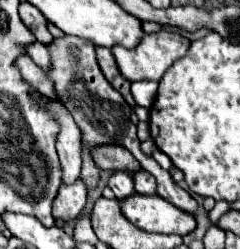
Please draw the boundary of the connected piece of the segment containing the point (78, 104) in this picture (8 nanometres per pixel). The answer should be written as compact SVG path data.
M61 36L61 38L53 38L53 42L45 44L49 54L51 54L51 68L45 72L55 86L57 98L59 102L73 114L77 126L81 128L81 142L83 142L83 168L81 168L81 178L85 180L87 188L95 186L95 164L89 158L89 148L95 144L121 144L125 146L139 162L141 168L147 170L149 174L153 174L157 178L157 194L165 200L169 200L173 206L193 214L197 212L197 200L183 190L179 184L173 182L173 178L169 176L167 170L161 170L161 166L151 158L145 156L139 148L139 138L137 138L137 128L131 122L131 108L125 102L125 98L107 82L107 78L103 76L103 72L97 66L97 58L95 58L95 44L77 36Z

